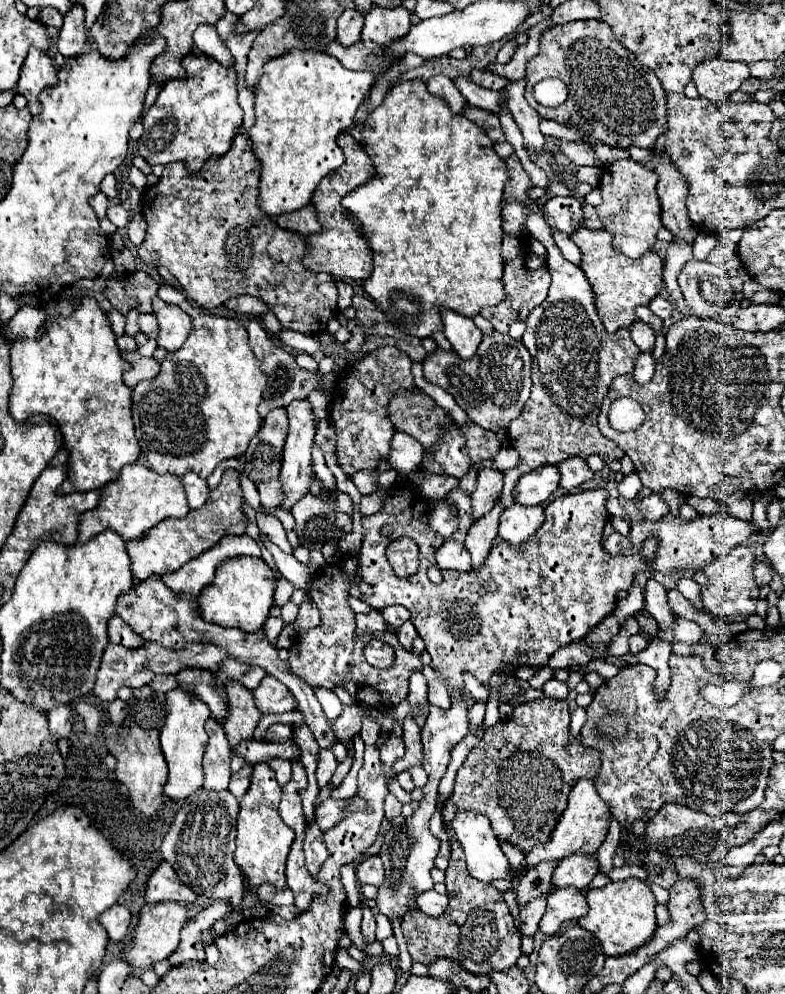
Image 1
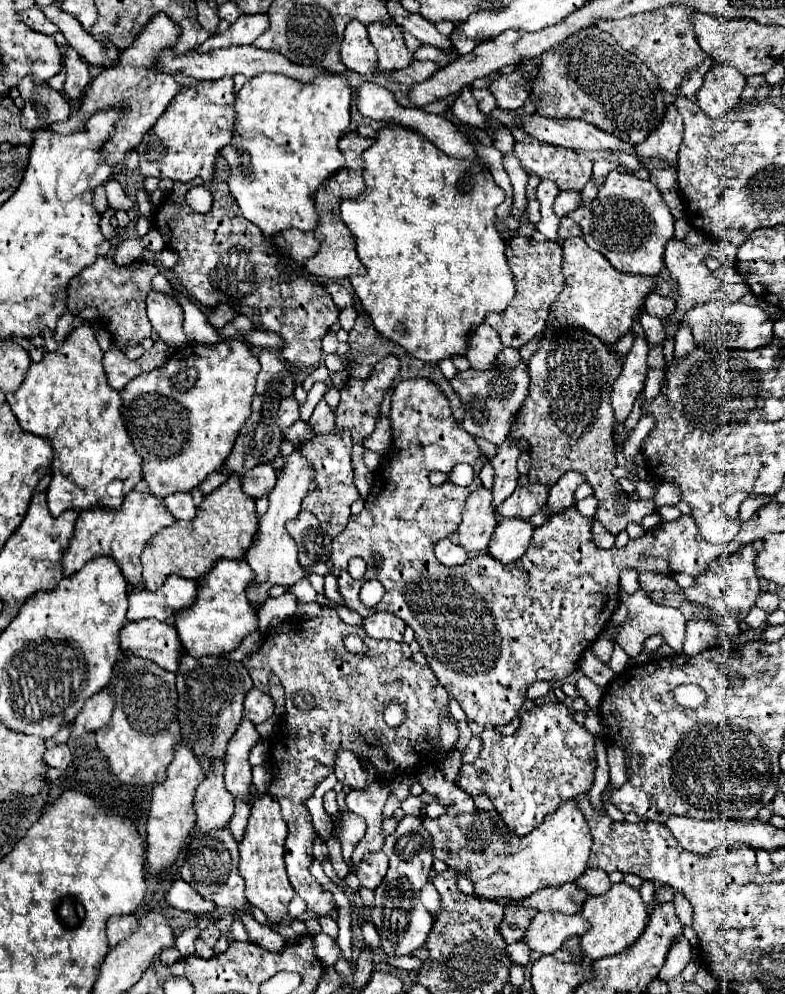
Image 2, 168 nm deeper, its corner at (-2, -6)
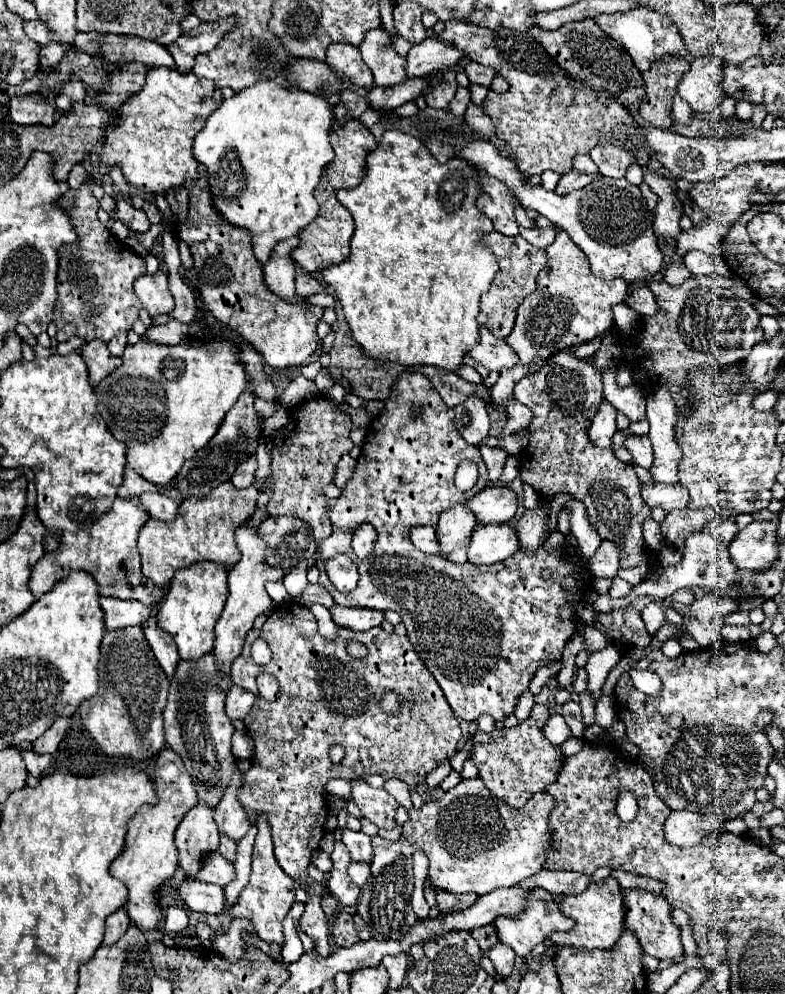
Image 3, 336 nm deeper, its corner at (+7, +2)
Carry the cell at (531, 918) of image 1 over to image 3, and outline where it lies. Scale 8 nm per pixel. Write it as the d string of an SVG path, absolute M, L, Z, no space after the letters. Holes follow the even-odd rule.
M495 944L493 948L489 948L485 952L489 956L489 960L495 964L497 972L501 974L501 978L507 978L513 972L515 966L515 952L507 946L507 944Z

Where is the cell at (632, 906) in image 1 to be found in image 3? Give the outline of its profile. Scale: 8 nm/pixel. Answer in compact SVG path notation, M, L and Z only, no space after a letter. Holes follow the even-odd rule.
M605 878L603 882L593 882L583 894L577 896L559 896L557 904L563 914L571 916L577 926L569 932L551 934L551 942L557 946L575 946L575 948L611 948L621 932L625 930L625 904L623 904L623 888L615 878Z

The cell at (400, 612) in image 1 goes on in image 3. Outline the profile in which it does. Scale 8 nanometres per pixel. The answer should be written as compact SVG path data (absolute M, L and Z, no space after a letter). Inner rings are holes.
M333 606L331 608L333 622L345 628L353 630L369 630L373 626L381 626L385 616L379 610L371 608L343 608L343 606Z

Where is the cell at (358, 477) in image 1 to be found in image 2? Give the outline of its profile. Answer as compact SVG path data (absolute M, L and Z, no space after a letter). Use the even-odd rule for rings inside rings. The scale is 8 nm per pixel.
M348 429L344 432L332 430L326 434L316 434L312 440L308 440L300 446L302 456L312 464L312 470L314 470L314 480L312 480L308 494L304 496L302 510L312 512L332 538L342 534L342 530L346 528L346 524L350 520L350 504L354 500L358 500L358 490L354 486L353 479L352 447L351 433Z

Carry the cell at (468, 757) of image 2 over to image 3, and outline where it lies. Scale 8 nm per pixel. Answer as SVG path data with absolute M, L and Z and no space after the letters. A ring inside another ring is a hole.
M447 758L439 768L435 768L435 770L427 776L427 790L425 790L425 794L423 794L423 800L425 800L425 802L429 802L429 790L431 790L431 788L437 788L439 782L441 782L449 772L451 772L451 758Z

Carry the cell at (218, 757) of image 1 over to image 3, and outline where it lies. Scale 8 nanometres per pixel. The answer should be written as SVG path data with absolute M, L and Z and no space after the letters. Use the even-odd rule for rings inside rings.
M197 802L181 820L175 844L179 850L179 862L187 878L195 876L199 870L199 860L207 850L217 850L219 828L215 824L215 810L207 802Z

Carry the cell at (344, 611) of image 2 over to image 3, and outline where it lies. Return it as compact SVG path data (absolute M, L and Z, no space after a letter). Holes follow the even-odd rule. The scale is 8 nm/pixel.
M309 584L307 590L303 592L301 600L303 600L305 606L311 606L313 602L319 602L319 604L323 604L325 608L331 608L331 606L335 604L333 596L331 596L331 594L329 594L321 584Z

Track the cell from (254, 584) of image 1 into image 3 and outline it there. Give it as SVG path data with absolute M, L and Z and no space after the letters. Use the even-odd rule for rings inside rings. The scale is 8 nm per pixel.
M197 562L175 572L169 592L159 608L157 624L173 636L183 660L193 660L213 650L215 624L221 618L227 600L227 572L229 570L217 562Z

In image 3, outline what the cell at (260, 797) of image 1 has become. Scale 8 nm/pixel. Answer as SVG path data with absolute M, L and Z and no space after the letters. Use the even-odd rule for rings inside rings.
M259 814L255 820L257 826L257 838L253 844L253 870L251 880L245 886L245 890L239 896L239 902L235 904L235 910L231 910L231 916L245 916L255 924L255 932L265 942L279 942L283 944L283 932L281 922L287 916L291 904L295 902L293 890L297 888L295 882L281 870L273 856L273 840L271 840L271 828L267 824L267 814Z

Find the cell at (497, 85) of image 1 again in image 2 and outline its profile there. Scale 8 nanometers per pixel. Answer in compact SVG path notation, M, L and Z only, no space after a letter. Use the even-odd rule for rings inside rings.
M482 88L482 90L472 90L472 94L474 94L474 98L476 98L478 106L480 106L480 112L482 112L484 116L490 116L490 112L496 108L494 96L492 96L486 88Z

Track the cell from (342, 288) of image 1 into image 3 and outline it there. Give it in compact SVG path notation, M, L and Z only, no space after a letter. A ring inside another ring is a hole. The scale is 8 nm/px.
M305 272L297 276L297 294L299 296L311 296L317 292L325 292L325 288L319 286L317 278L313 278L311 274L305 274Z

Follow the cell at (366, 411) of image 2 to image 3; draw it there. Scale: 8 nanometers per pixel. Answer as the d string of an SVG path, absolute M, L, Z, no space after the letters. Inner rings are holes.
M345 454L339 464L337 464L337 472L335 472L335 486L339 486L341 490L347 486L347 482L351 480L351 474L357 466L357 460L353 460L349 454Z

